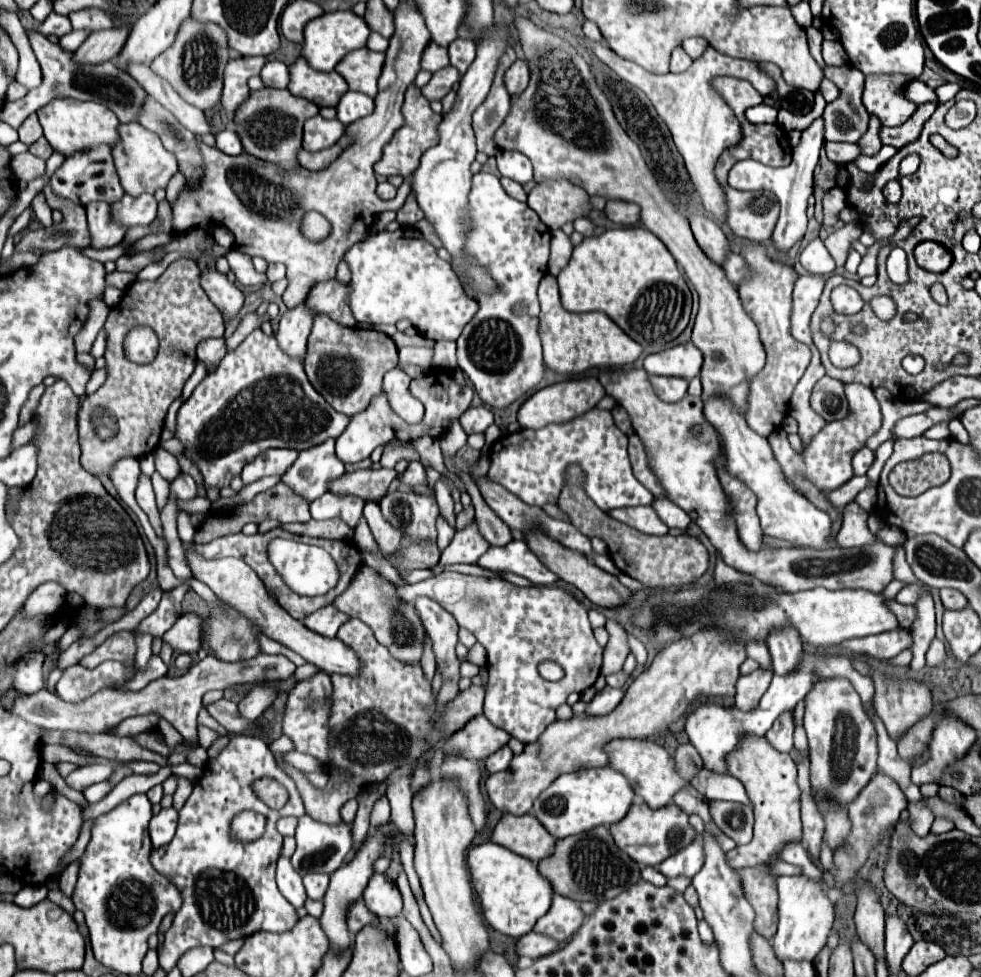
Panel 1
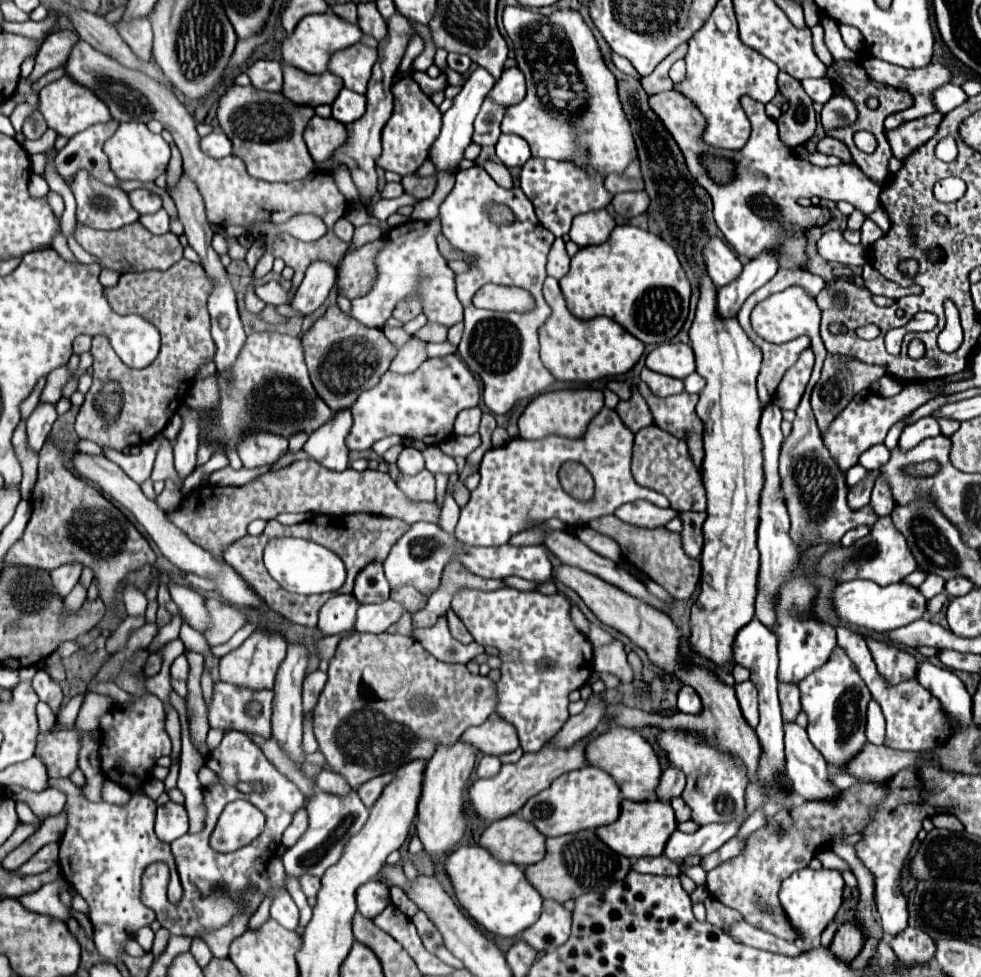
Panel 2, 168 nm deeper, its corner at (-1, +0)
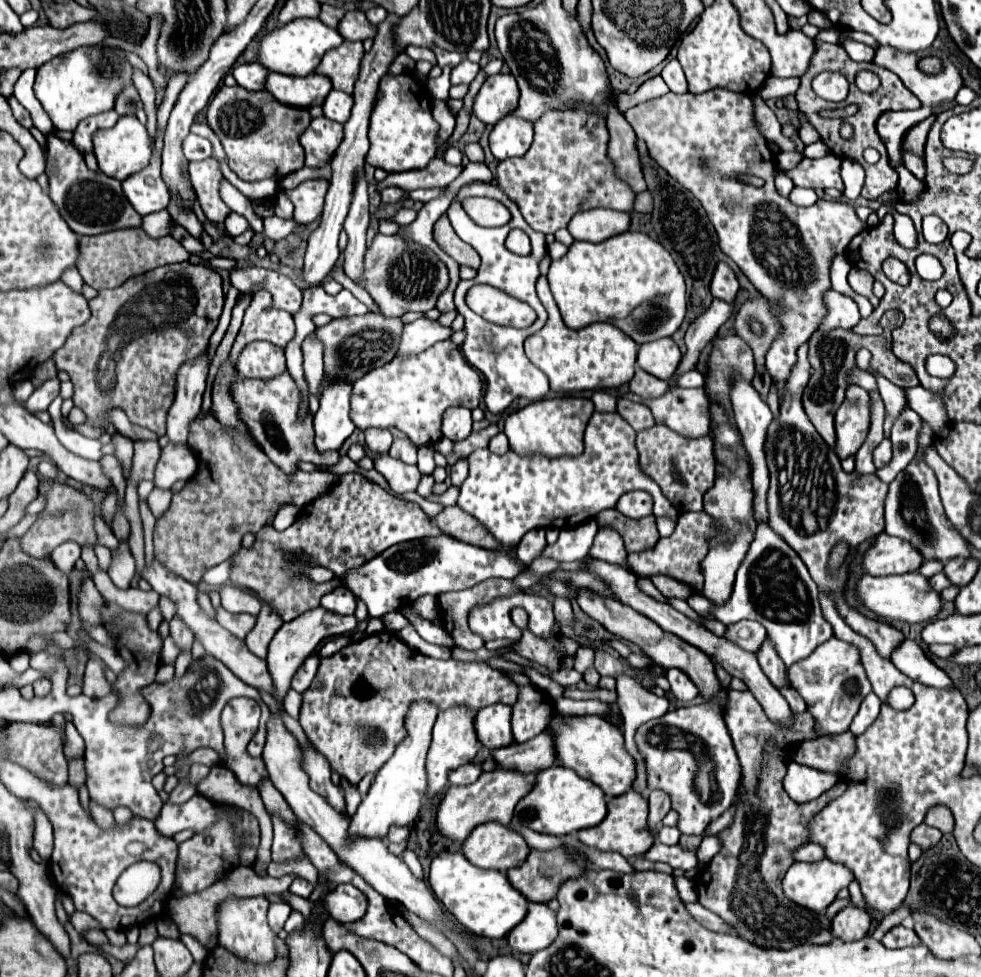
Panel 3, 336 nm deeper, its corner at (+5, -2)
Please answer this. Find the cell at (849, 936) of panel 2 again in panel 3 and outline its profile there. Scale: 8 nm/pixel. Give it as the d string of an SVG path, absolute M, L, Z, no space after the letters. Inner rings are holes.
M848 905L842 911L838 911L832 919L832 933L842 941L856 941L868 933L870 921L872 919L866 909Z

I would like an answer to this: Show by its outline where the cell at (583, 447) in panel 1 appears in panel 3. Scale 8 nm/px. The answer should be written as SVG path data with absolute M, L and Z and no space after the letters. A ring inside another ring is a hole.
M594 413L586 427L586 449L578 457L556 457L548 459L544 455L532 455L532 457L520 457L512 451L506 455L494 455L490 449L476 449L472 455L468 455L468 477L460 487L458 507L462 507L466 513L476 517L500 543L504 545L516 545L522 535L530 529L568 529L574 525L580 525L588 519L594 519L600 511L616 507L618 499L628 491L648 491L654 499L654 515L656 517L668 517L672 521L678 519L678 511L672 507L672 503L662 495L658 483L654 479L648 479L644 471L640 471L638 463L638 451L636 451L636 431L618 415L618 413Z

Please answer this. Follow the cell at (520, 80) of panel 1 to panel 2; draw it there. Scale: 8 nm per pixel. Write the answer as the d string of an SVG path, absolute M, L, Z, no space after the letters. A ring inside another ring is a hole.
M518 67L504 69L500 81L488 93L488 97L492 101L496 101L498 105L502 105L502 107L510 107L510 105L520 103L524 99L524 95L526 95L524 73Z

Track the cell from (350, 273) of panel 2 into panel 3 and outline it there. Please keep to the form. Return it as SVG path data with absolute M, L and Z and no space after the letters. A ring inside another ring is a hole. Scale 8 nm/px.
M378 233L366 251L364 269L366 269L364 271L364 289L372 295L372 299L378 303L380 311L386 317L400 317L408 311L430 311L436 307L436 299L444 291L444 287L448 287L446 265L426 247L416 247L416 243L404 243L404 239L400 239L400 235L386 237L386 235Z

